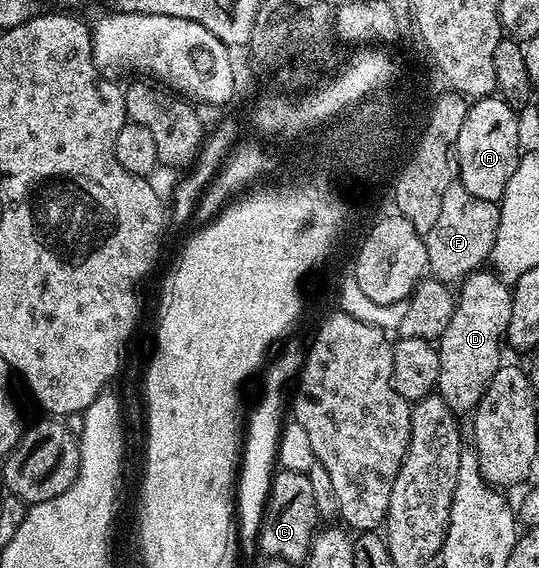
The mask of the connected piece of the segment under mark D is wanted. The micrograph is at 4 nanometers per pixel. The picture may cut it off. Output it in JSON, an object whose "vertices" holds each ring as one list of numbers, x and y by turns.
{"vertices":[[481,269,472,272,467,279,459,284,458,294,455,296,456,308,450,325,446,325,446,333,442,333,438,340,440,353,440,372,436,382,436,391,450,405,450,409,457,413,472,413,480,398,486,393,494,373,502,365,500,359,500,343,505,342,510,325,510,309,512,308,512,292,509,284,499,278,495,270]]}

